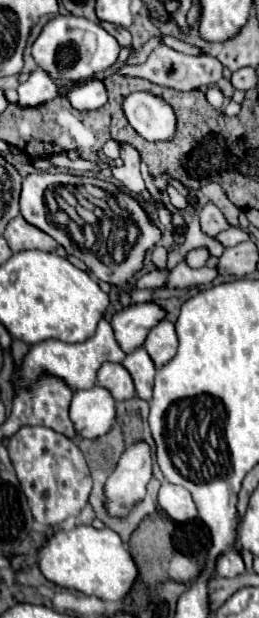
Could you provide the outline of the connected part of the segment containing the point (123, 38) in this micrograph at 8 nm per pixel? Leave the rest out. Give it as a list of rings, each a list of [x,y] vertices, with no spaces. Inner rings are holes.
[[[99,23],[101,27],[105,27],[115,39],[117,39],[117,43],[121,45],[121,47],[131,47],[131,33],[127,31],[127,29],[123,29],[123,27],[117,27],[117,25],[111,25],[111,23]]]

